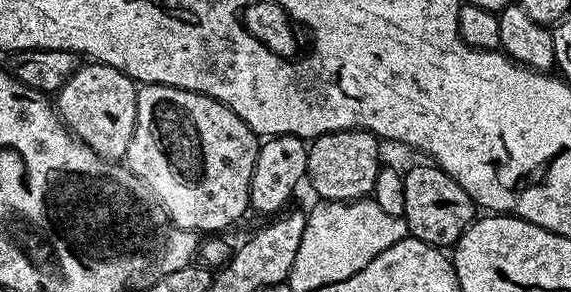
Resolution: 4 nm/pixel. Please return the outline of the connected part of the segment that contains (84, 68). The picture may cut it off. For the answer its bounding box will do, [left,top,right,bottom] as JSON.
[57,60,137,159]

